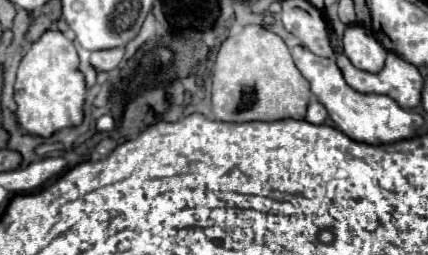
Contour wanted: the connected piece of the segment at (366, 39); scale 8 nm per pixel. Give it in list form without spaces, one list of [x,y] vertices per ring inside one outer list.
[[[347,26],[341,48],[359,70],[375,74],[385,64],[387,50],[373,36],[367,36],[361,26]]]

